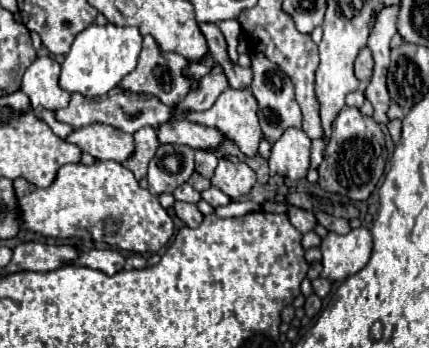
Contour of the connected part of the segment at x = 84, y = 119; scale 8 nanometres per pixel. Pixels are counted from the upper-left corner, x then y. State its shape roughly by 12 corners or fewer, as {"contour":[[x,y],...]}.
{"contour":[[116,86],[96,98],[72,94],[56,110],[72,128],[108,124],[134,134],[170,120],[156,96]]}

